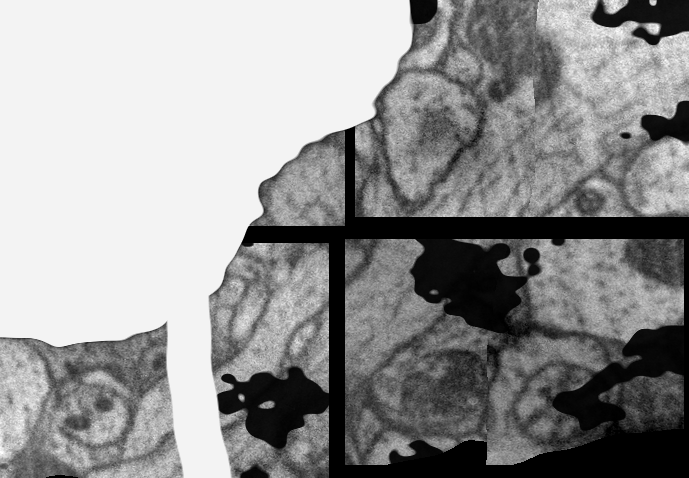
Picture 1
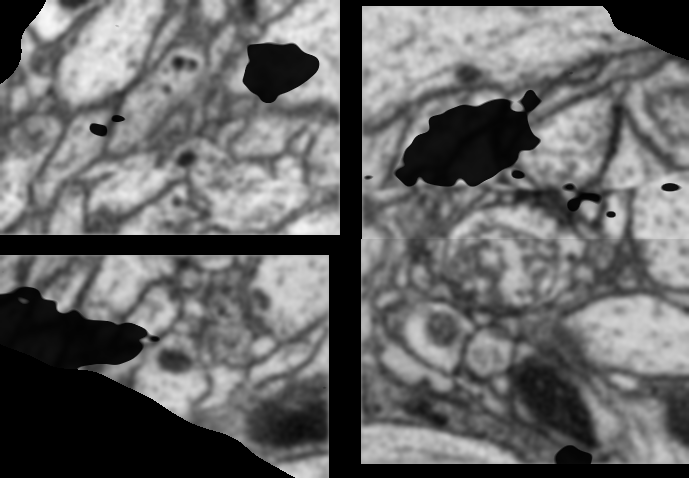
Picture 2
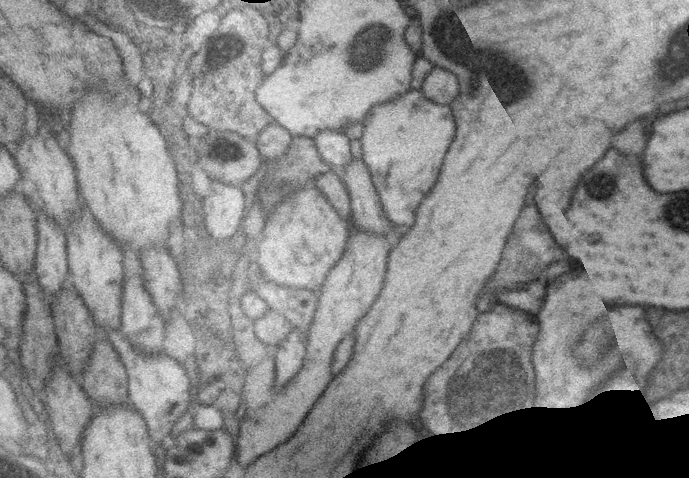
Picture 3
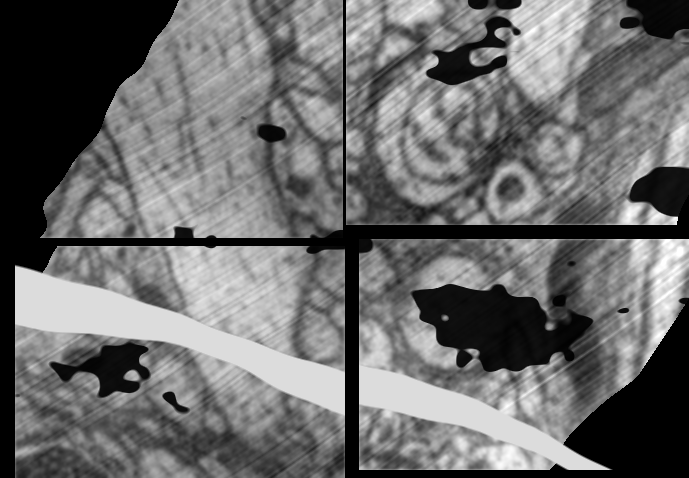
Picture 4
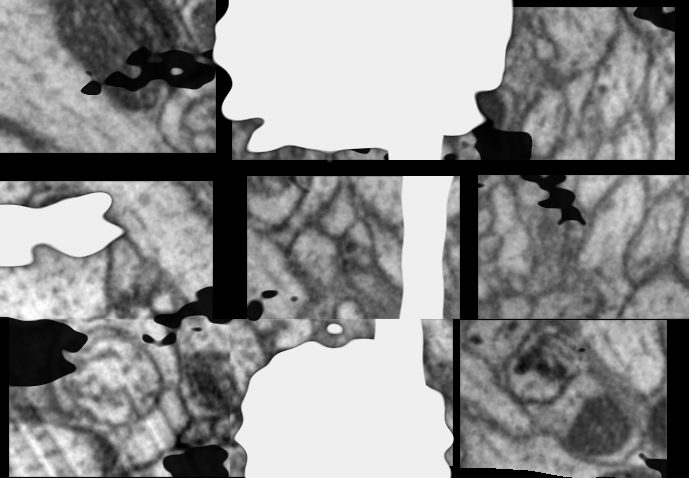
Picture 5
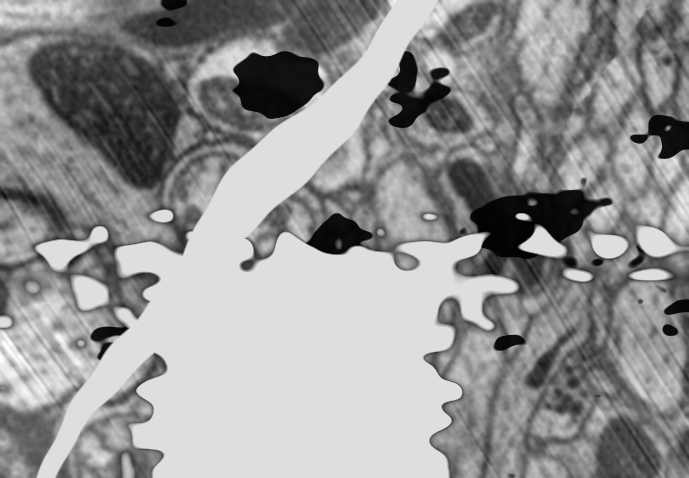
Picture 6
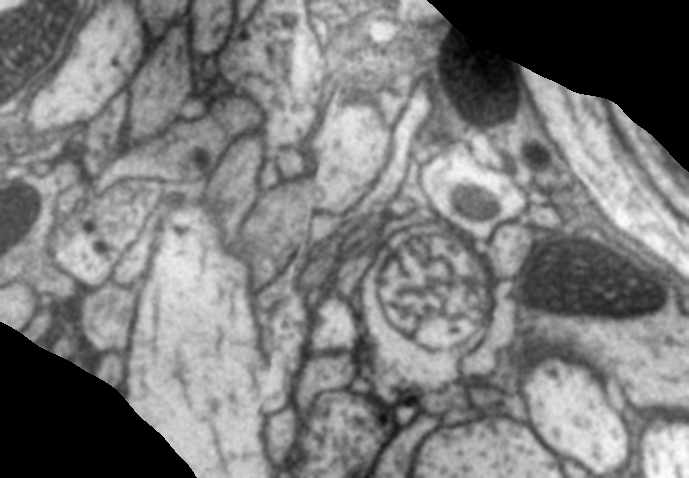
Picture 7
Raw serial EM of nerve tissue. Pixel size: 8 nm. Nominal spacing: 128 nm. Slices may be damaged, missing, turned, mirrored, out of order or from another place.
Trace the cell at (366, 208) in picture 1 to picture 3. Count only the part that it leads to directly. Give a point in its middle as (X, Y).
(367, 210)

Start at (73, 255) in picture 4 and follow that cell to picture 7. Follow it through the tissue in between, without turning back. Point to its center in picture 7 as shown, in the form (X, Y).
(106, 314)

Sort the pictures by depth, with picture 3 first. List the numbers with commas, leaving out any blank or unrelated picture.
3, 1, 5, 6, 7, 2, 4

